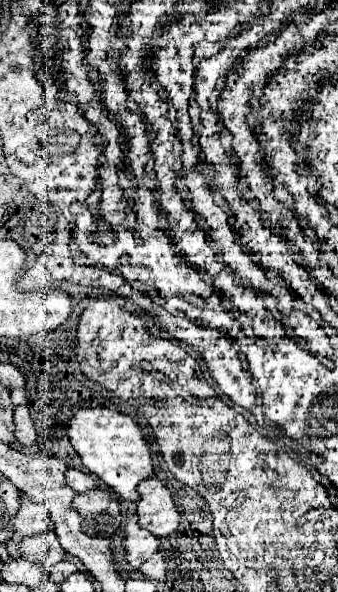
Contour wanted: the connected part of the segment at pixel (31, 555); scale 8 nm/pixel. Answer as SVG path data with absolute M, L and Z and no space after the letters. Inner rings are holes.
M54 530L42 532L38 536L22 538L20 542L20 554L24 560L38 562L44 566L58 564L66 558L66 550L58 544L58 536Z

